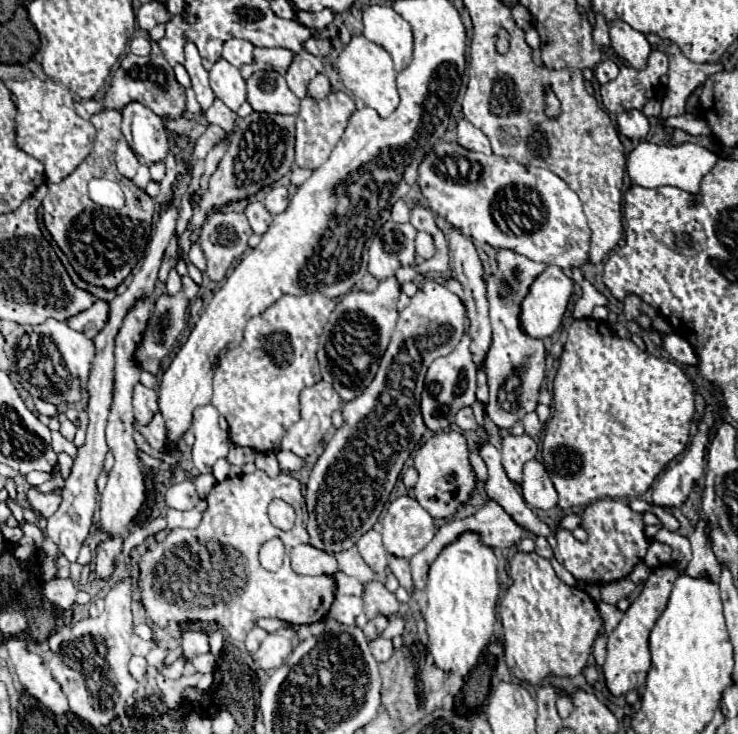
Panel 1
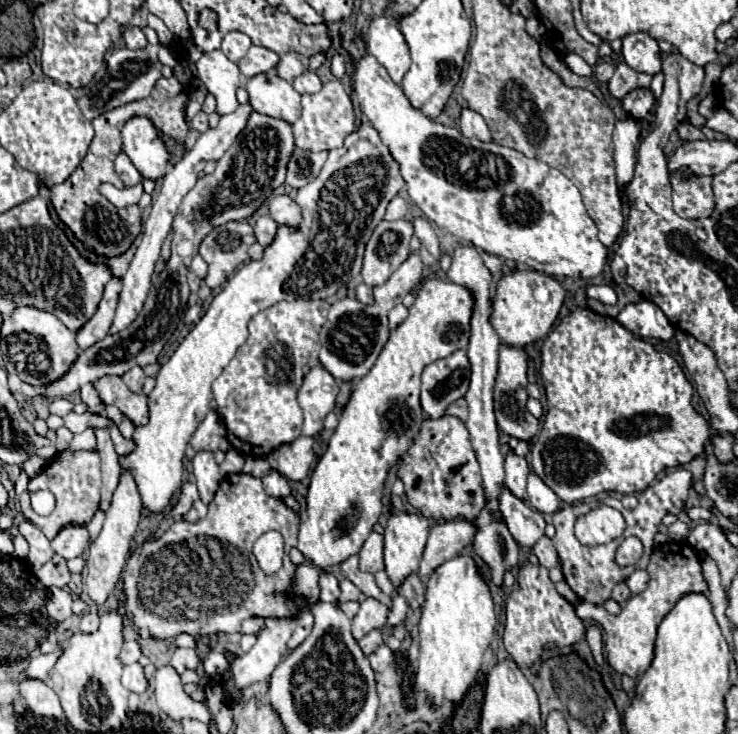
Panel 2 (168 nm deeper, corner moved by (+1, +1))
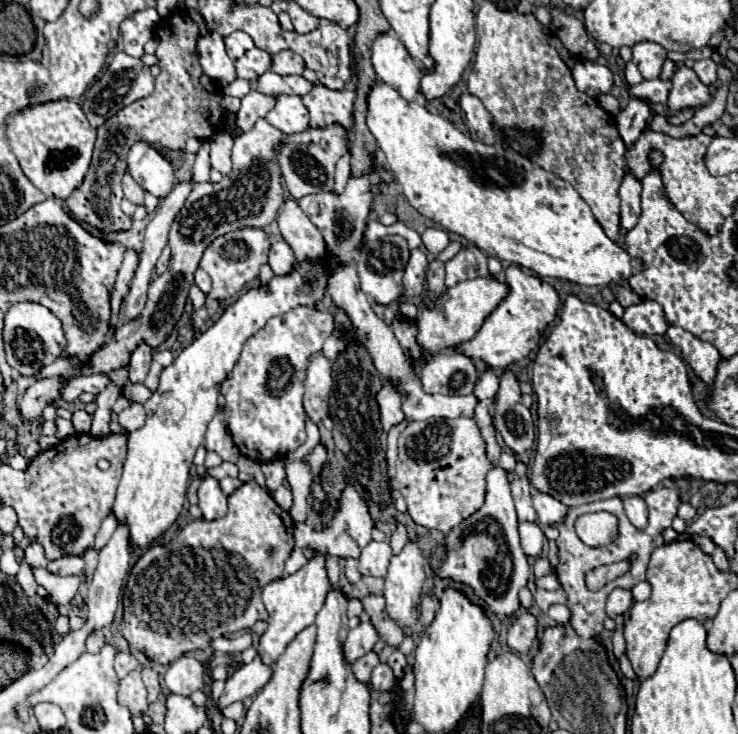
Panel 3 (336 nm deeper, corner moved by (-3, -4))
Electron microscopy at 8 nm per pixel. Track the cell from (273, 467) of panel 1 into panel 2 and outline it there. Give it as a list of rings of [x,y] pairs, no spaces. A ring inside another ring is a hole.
[[[270,470],[266,476],[262,476],[262,484],[264,484],[264,490],[274,498],[290,496],[290,486],[288,486],[286,478],[282,474],[278,474],[276,470]]]

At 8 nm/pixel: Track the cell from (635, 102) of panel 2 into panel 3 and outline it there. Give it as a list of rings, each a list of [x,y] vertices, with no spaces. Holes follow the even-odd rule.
[[[658,77],[658,79],[652,79],[652,81],[642,81],[638,85],[632,85],[630,93],[632,93],[632,97],[646,99],[650,103],[666,103],[670,87],[672,87],[670,79],[664,81],[664,79]]]

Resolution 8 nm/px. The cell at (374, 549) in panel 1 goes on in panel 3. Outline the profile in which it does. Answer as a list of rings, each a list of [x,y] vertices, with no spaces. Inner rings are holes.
[[[370,541],[358,561],[358,571],[362,575],[372,575],[372,577],[386,577],[386,569],[388,569],[388,563],[392,559],[392,549],[388,543],[376,543],[376,541]]]

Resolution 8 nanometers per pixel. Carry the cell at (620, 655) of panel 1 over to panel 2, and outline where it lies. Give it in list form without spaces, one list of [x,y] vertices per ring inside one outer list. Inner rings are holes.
[[[686,542],[660,544],[660,548],[656,548],[652,552],[652,558],[650,558],[650,564],[646,570],[650,574],[648,588],[640,594],[632,594],[628,604],[616,616],[608,614],[598,604],[590,604],[584,600],[576,604],[576,614],[580,618],[592,618],[594,622],[598,622],[602,626],[604,648],[608,652],[608,664],[614,668],[614,672],[626,674],[634,680],[640,678],[648,670],[648,666],[654,658],[656,628],[662,622],[662,618],[672,610],[672,606],[678,602],[678,598],[688,592],[708,592],[708,586],[700,572],[700,558],[692,550],[692,546],[688,546]]]

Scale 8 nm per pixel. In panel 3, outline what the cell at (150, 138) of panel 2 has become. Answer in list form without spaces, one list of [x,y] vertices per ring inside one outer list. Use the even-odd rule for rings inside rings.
[[[138,141],[128,153],[128,173],[150,195],[164,199],[176,187],[172,165],[148,143]]]

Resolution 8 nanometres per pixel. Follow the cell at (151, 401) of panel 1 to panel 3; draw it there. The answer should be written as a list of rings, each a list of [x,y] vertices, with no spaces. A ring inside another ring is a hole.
[[[140,343],[130,357],[130,381],[132,383],[144,383],[150,369],[150,361],[152,361],[152,347],[146,343]]]

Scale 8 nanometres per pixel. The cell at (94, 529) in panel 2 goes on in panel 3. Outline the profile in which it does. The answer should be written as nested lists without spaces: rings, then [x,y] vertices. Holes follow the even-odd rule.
[[[90,548],[84,553],[83,559],[85,562],[84,576],[86,581],[90,582],[97,567],[98,552],[94,548]]]

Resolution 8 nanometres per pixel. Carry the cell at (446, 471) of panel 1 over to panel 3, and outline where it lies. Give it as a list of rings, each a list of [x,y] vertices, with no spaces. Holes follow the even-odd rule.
[[[470,417],[458,419],[426,419],[410,423],[398,437],[398,461],[396,461],[396,479],[394,489],[398,489],[408,505],[408,515],[414,523],[426,529],[438,529],[448,533],[452,527],[468,519],[474,511],[484,505],[486,495],[486,475],[492,469],[492,463],[486,455],[486,441],[482,439],[480,427]]]

